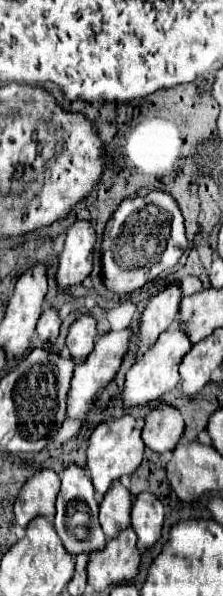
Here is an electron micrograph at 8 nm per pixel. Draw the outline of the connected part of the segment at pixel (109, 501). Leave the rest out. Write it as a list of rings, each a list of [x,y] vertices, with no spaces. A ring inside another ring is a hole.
[[[114,480],[110,492],[106,492],[104,500],[100,502],[100,524],[108,538],[118,536],[130,524],[130,508],[132,508],[132,494]]]

